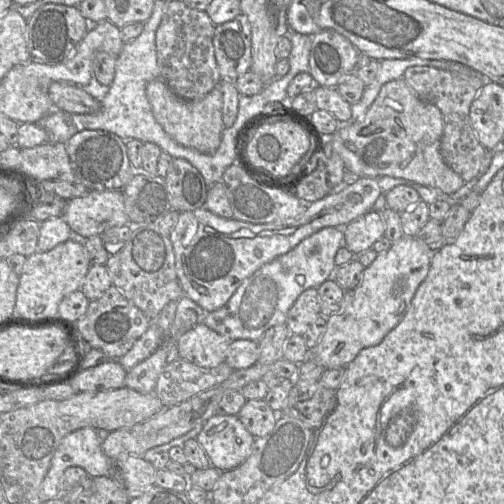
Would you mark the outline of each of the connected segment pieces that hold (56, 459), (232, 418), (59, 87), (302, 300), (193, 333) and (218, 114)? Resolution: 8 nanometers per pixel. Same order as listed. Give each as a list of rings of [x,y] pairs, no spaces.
[[[81,428],[67,434],[54,452],[41,484],[42,503],[59,496],[58,483],[67,468],[81,467],[91,478],[108,476],[111,460],[103,452],[94,428]]]
[[[215,414],[196,437],[212,467],[220,473],[241,465],[250,456],[255,437],[237,415]]]
[[[52,82],[49,86],[49,96],[55,109],[69,114],[93,114],[101,108],[99,101],[73,83]]]
[[[317,288],[303,291],[288,311],[286,325],[293,334],[303,335],[316,318],[322,315]]]
[[[197,323],[176,340],[179,358],[195,365],[213,368],[226,363],[231,341],[203,323]]]
[[[156,78],[147,83],[146,95],[154,118],[177,143],[202,153],[213,153],[217,150],[225,128],[222,120],[223,95],[219,88],[215,87],[199,99],[184,100],[162,78]]]

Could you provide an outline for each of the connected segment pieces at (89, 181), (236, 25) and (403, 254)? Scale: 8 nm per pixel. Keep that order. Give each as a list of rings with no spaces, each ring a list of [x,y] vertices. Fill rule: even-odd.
[[[104,130],[77,131],[66,143],[74,175],[88,191],[122,190],[132,178],[132,164],[127,155],[126,141]]]
[[[240,13],[231,21],[216,25],[213,47],[221,80],[236,81],[250,70],[251,26],[247,16]]]
[[[404,235],[398,241],[393,242],[389,250],[378,253],[375,260],[365,267],[358,285],[345,291],[339,310],[327,317],[326,330],[319,343],[309,349],[306,360],[313,360],[326,369],[346,368],[362,349],[378,345],[407,312],[418,286],[428,274],[431,254],[432,252],[415,237]]]

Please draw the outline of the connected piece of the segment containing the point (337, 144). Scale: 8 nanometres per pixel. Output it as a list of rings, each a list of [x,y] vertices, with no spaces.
[[[401,77],[399,79],[389,81],[381,87],[377,97],[361,118],[358,118],[355,121],[350,121],[347,124],[341,124],[340,127],[332,135],[332,145],[343,160],[346,171],[350,172],[355,177],[377,178],[380,176],[389,176],[394,178],[403,178],[411,180],[423,186],[438,189],[445,194],[452,194],[462,187],[464,181],[446,164],[440,153],[440,140],[442,137],[442,132],[443,116],[439,108],[434,104],[421,100],[409,87],[409,85],[406,83],[403,77]]]

